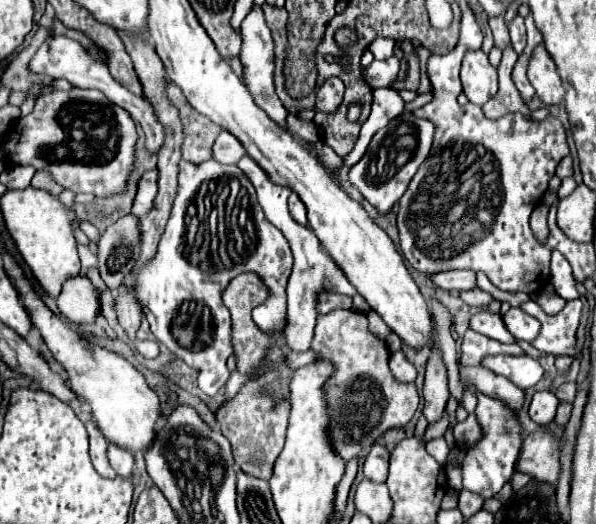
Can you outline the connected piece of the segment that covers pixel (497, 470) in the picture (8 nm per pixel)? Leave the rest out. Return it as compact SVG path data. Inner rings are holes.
M477 392L477 398L479 398L479 404L475 408L475 416L477 416L477 422L481 424L483 436L471 450L467 450L467 456L463 462L463 486L469 492L481 494L483 498L491 498L509 480L509 472L513 470L515 460L519 456L519 450L521 450L523 428L521 428L517 412L513 412L505 402L501 402L501 406L497 406L495 398L489 398L489 396L479 394L479 392ZM507 416L515 416L515 420L517 420L515 422L515 434L511 434Z

